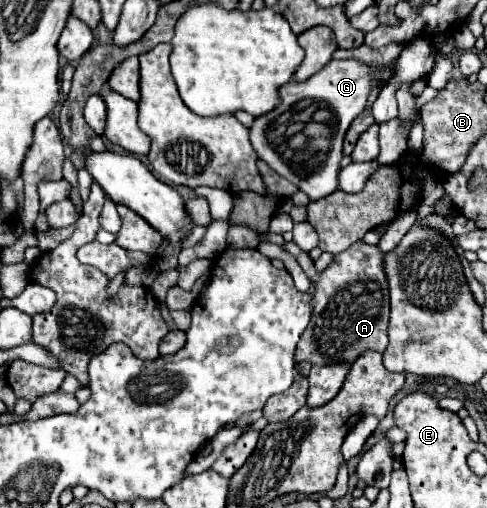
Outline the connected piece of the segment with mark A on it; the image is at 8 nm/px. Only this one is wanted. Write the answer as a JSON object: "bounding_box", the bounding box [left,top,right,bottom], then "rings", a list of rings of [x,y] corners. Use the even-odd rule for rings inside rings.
{"bounding_box":[284,241,390,366],"rings":[[[293,241],[285,242],[284,248],[296,258],[308,278],[316,282],[312,318],[298,342],[294,362],[308,360],[310,364],[324,366],[334,362],[354,362],[366,350],[384,352],[388,346],[386,330],[390,300],[388,280],[384,272],[384,256],[380,248],[356,242],[346,252],[336,254],[322,274],[314,270],[314,262],[309,254]]]}

